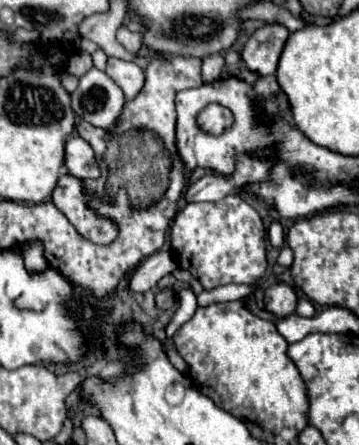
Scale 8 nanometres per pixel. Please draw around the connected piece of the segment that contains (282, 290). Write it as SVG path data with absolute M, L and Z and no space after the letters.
M276 283L264 291L264 303L266 309L272 311L276 317L286 317L296 311L298 295L290 285Z

